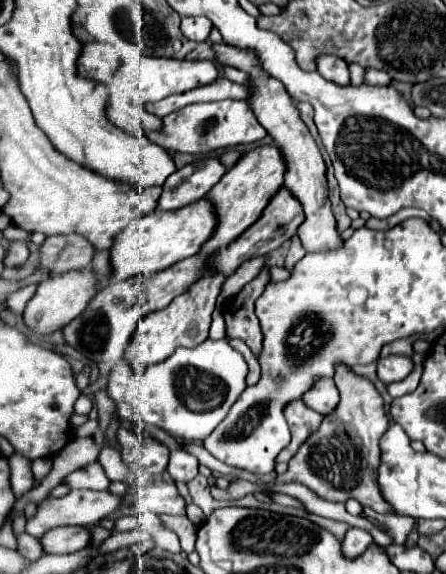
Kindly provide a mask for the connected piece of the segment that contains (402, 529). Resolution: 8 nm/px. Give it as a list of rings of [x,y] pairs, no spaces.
[[[365,507],[365,515],[375,519],[379,525],[383,525],[383,531],[391,537],[391,541],[395,545],[401,545],[405,541],[405,535],[409,533],[409,529],[413,529],[415,519],[413,517],[399,517],[399,515],[379,515],[373,509]]]

